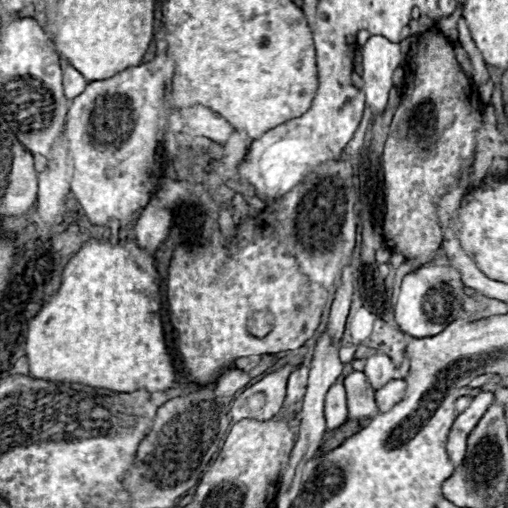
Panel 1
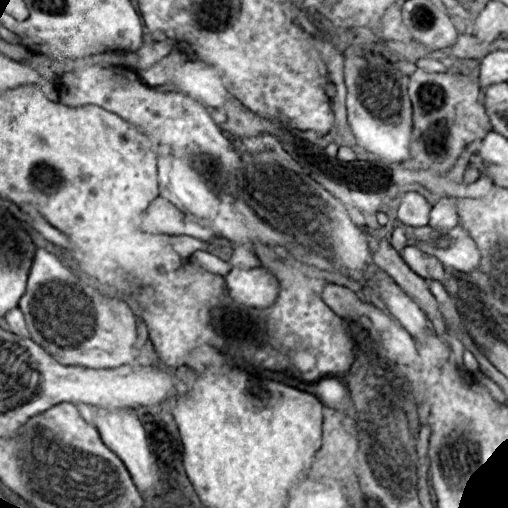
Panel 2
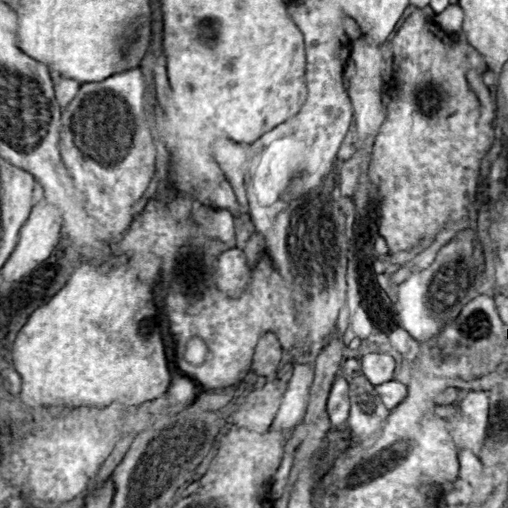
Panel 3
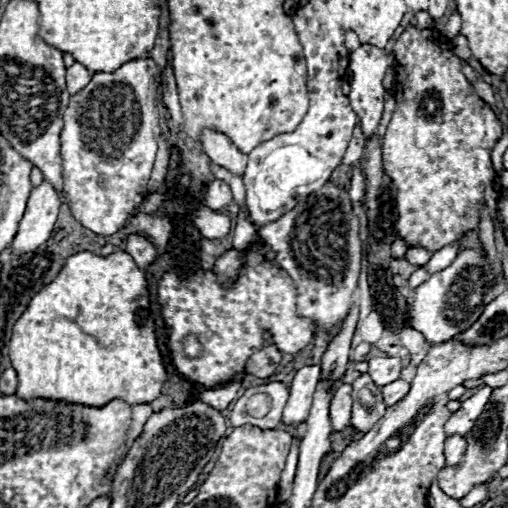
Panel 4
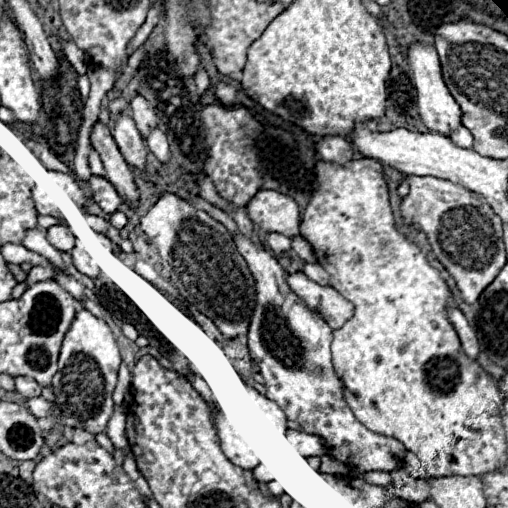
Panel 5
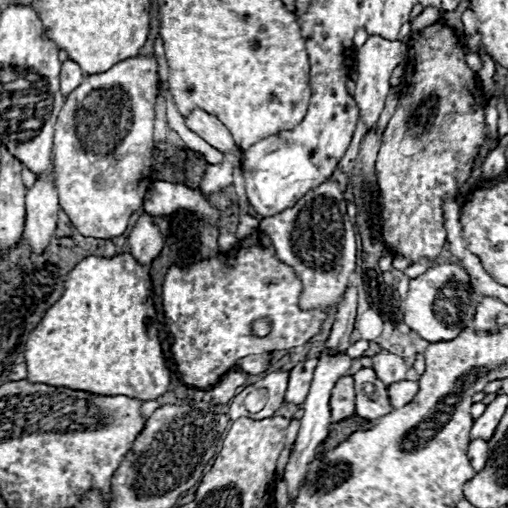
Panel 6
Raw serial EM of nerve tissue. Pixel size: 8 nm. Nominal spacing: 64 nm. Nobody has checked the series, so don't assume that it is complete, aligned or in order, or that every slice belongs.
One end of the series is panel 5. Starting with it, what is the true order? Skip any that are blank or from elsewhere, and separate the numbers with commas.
5, 2, 3, 4, 6, 1

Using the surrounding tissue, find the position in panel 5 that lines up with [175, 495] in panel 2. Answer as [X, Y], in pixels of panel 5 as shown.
[405, 39]

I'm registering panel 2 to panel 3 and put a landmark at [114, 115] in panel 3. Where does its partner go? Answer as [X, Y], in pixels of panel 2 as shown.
[59, 295]

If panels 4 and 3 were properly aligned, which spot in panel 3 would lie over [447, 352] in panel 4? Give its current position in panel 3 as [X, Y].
[435, 353]

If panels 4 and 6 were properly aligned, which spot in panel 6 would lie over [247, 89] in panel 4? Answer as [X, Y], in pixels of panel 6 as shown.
[243, 84]

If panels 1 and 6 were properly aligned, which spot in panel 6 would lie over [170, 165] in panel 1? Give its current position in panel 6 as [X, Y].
[167, 167]

